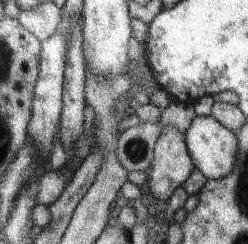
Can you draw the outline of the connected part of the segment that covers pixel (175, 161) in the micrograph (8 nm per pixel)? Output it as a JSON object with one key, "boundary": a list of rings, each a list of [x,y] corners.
{"boundary":[[[166,129],[156,143],[154,160],[147,172],[149,189],[165,205],[195,169],[184,135],[178,129]]]}

